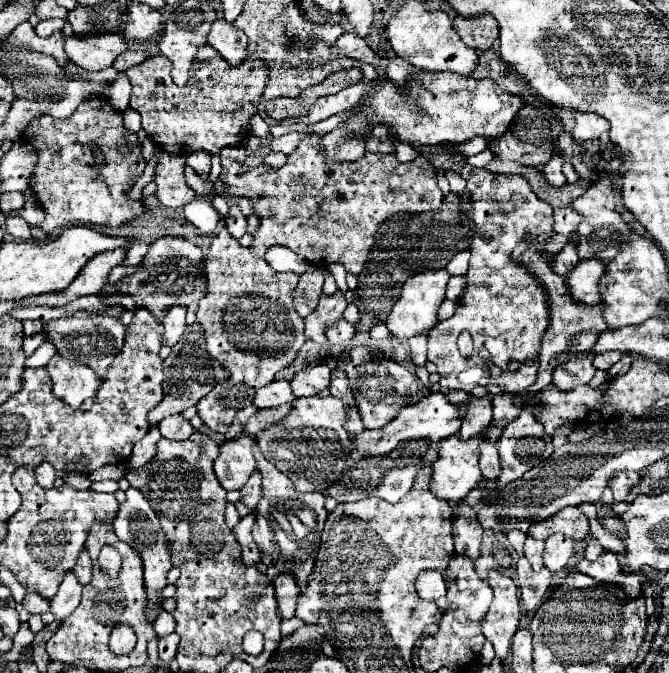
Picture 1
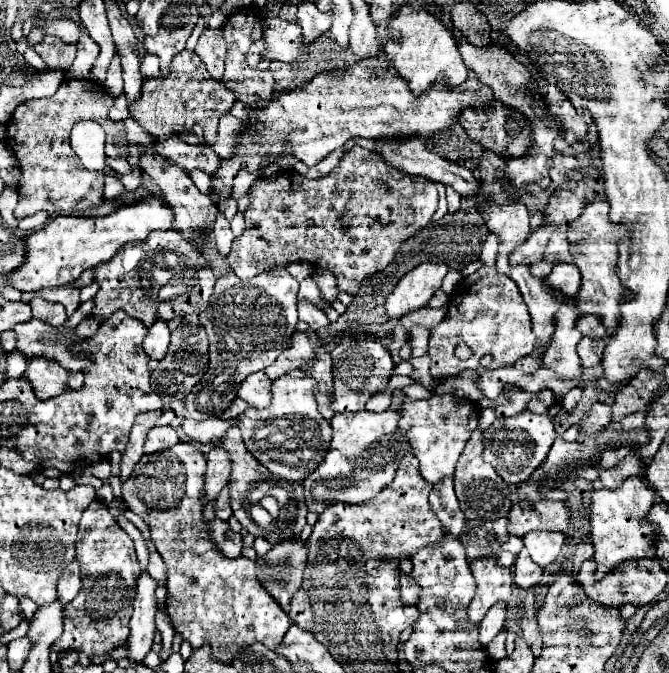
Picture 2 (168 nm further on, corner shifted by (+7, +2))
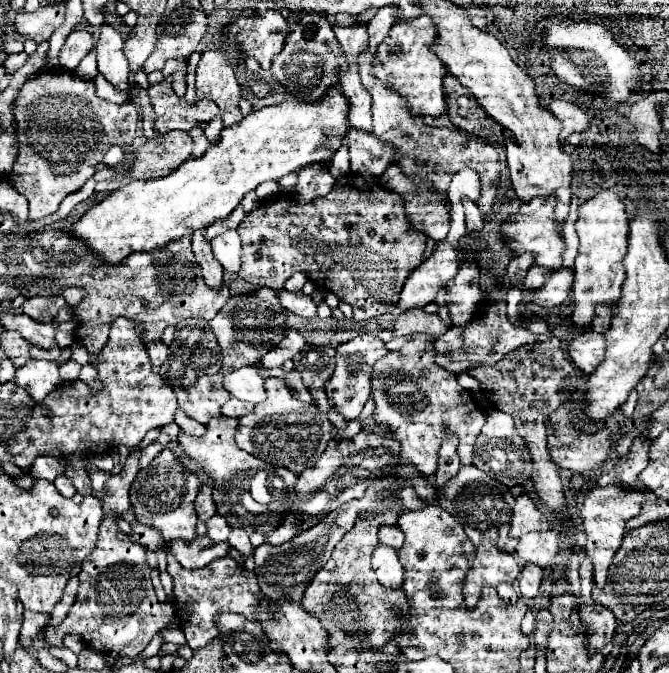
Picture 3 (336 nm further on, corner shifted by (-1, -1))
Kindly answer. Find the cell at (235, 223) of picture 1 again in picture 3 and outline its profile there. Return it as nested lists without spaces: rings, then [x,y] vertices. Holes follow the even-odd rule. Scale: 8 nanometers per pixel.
[[[224,230],[212,240],[212,252],[218,258],[218,262],[228,272],[240,270],[240,254],[242,254],[242,242],[236,230]]]

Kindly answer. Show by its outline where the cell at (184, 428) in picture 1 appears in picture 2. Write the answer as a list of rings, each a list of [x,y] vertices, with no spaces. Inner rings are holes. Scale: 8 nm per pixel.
[[[154,427],[154,429],[150,429],[150,433],[146,435],[144,453],[150,455],[150,453],[156,453],[156,451],[174,447],[176,443],[180,443],[180,439],[178,439],[178,433],[176,433],[172,427]]]

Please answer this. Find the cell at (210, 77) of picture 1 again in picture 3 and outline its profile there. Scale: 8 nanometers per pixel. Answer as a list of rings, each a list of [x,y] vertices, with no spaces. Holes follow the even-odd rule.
[[[168,78],[156,86],[150,86],[148,92],[152,108],[156,112],[154,126],[162,134],[170,130],[190,130],[198,124],[206,124],[220,112],[212,100],[194,100],[190,104],[184,96],[178,96],[172,90],[172,82]]]

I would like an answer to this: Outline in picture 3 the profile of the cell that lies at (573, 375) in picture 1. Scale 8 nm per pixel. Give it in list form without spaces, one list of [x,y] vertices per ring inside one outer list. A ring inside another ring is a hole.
[[[600,192],[578,208],[576,232],[580,238],[580,252],[574,266],[572,284],[572,332],[582,334],[590,328],[594,320],[594,308],[598,304],[616,304],[622,298],[622,284],[625,269],[622,264],[627,252],[629,217],[624,202],[614,192]]]

